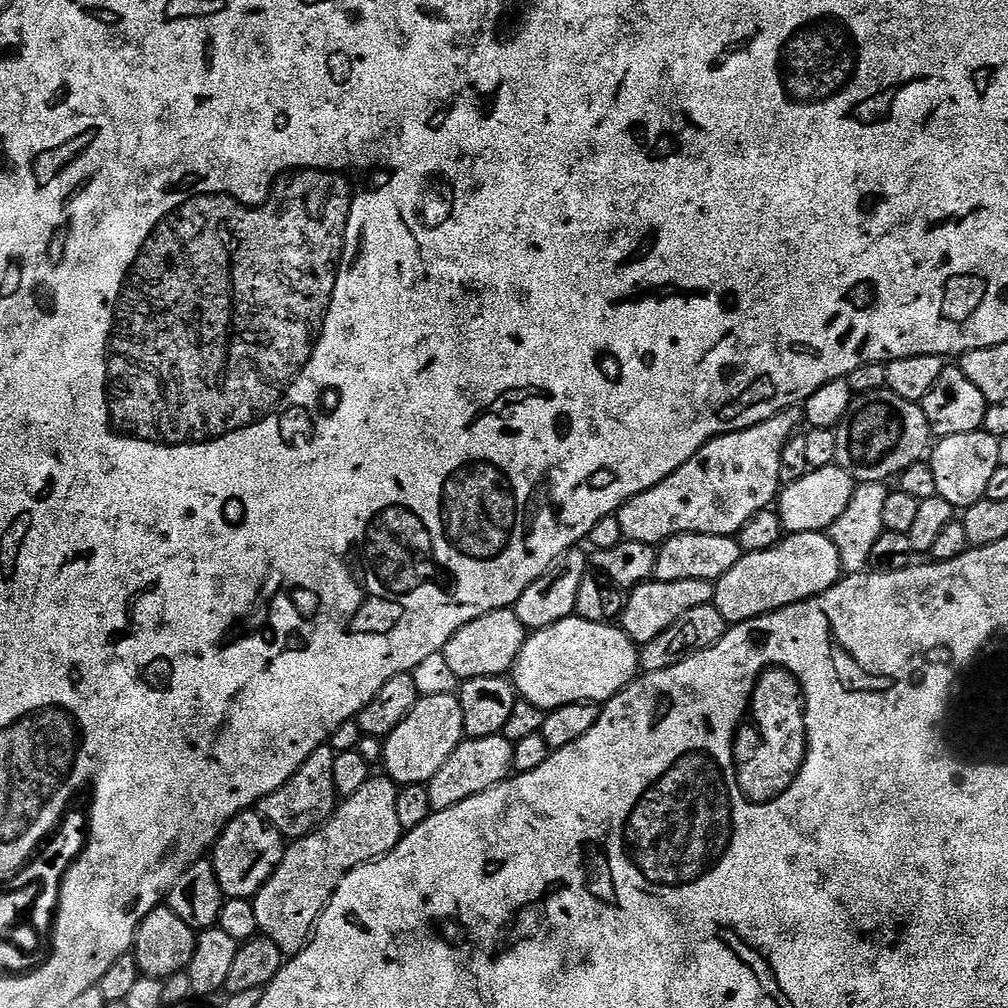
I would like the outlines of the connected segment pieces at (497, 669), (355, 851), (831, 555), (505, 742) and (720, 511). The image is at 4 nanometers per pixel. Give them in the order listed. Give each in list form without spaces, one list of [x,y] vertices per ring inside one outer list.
[[[503,608],[482,614],[482,618],[474,618],[474,622],[462,626],[462,630],[458,630],[458,634],[446,642],[443,654],[447,664],[462,682],[487,676],[508,676],[529,635],[529,629],[516,617],[515,611]]]
[[[373,775],[366,782],[366,786],[362,786],[362,790],[358,790],[358,794],[347,797],[347,799],[337,807],[336,813],[328,819],[327,824],[323,825],[319,830],[312,832],[310,835],[303,836],[300,840],[291,841],[291,843],[285,847],[282,862],[276,867],[272,877],[268,879],[267,882],[262,885],[260,891],[256,893],[254,897],[254,914],[258,918],[260,932],[268,936],[270,942],[274,942],[274,946],[278,946],[278,950],[284,952],[285,957],[291,958],[297,956],[299,952],[304,951],[305,946],[307,946],[309,940],[312,939],[313,931],[317,922],[320,920],[321,914],[324,913],[324,907],[332,901],[332,893],[336,891],[336,887],[340,885],[342,878],[346,878],[346,874],[354,871],[359,864],[367,864],[369,860],[378,860],[390,850],[394,850],[394,846],[398,846],[401,836],[404,835],[404,827],[402,826],[402,822],[398,820],[398,796],[400,794],[400,788],[396,781],[389,778],[387,775],[379,775],[380,776]]]
[[[827,531],[794,532],[785,535],[784,539],[770,550],[744,552],[739,562],[730,566],[730,570],[726,570],[722,579],[715,581],[716,599],[714,603],[716,609],[722,614],[722,618],[728,620],[729,625],[741,624],[747,620],[777,612],[791,604],[809,600],[826,590],[830,590],[842,579],[843,572],[844,567],[842,566],[842,558],[838,554],[838,546],[834,546],[832,537]]]
[[[504,735],[491,736],[490,738],[464,738],[461,739],[459,745],[454,750],[454,754],[450,754],[450,758],[446,758],[446,766],[442,766],[442,770],[438,770],[438,774],[434,774],[434,778],[427,781],[430,790],[430,806],[433,812],[441,812],[450,806],[458,806],[458,802],[466,802],[466,798],[470,798],[474,794],[482,794],[486,790],[490,790],[494,786],[498,786],[507,780],[514,768],[514,744]]]
[[[799,407],[787,408],[784,412],[774,414],[761,424],[750,426],[741,432],[727,432],[703,444],[673,476],[667,476],[658,486],[630,498],[615,517],[620,523],[621,534],[625,540],[637,540],[653,546],[659,546],[672,536],[683,532],[698,534],[722,534],[736,536],[754,518],[754,514],[769,507],[782,491],[780,471],[782,470],[782,450],[791,436],[797,435],[796,428],[802,424],[802,412]]]

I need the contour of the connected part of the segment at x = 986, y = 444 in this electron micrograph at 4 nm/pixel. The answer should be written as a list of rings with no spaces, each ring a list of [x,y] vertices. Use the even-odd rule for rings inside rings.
[[[983,430],[970,434],[954,434],[935,441],[930,452],[930,463],[934,470],[936,495],[946,498],[953,509],[963,510],[984,499],[986,486],[994,470],[1000,468],[998,462],[998,439]]]

